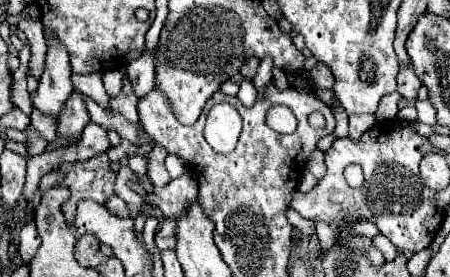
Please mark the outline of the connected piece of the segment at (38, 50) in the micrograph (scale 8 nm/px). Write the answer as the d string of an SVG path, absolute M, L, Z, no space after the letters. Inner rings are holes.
M21 17L17 23L17 29L23 31L27 43L31 45L31 73L35 75L35 79L41 77L43 73L43 65L45 65L45 53L47 53L47 43L43 37L43 25L39 19L31 19L31 17Z

